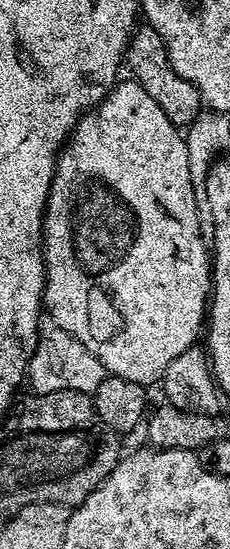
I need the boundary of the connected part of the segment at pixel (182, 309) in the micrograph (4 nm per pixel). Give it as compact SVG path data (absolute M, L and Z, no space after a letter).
M132 80L118 81L113 89L105 95L105 98L92 110L82 114L76 126L73 127L72 134L69 135L64 146L61 147L60 154L55 159L53 167L53 182L49 185L49 199L45 201L45 216L41 228L41 248L43 251L43 261L45 264L45 292L43 295L43 310L46 315L51 317L52 325L57 326L63 332L73 335L75 340L79 340L79 344L83 344L83 348L87 348L87 352L91 352L99 361L105 365L106 371L114 378L122 378L123 380L131 380L132 382L140 382L142 384L150 384L164 375L167 364L171 364L171 360L175 360L175 356L179 356L183 352L194 349L197 333L202 333L203 323L207 318L207 303L211 298L211 254L207 246L203 242L199 232L199 221L196 216L196 192L193 189L191 180L191 168L188 166L187 144L185 143L185 134L175 125L171 124L171 120L167 120L167 112L163 112L163 108L159 108L159 104L155 104L155 100L151 100L151 96L147 96L147 92L143 92L143 88Z

